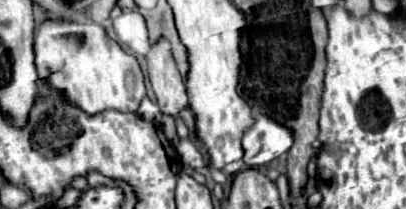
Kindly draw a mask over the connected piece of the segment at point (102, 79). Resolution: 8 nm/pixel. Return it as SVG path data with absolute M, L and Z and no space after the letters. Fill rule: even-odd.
M46 21L36 29L34 53L40 79L48 81L54 89L64 91L68 101L80 105L80 109L84 109L88 115L104 109L116 109L124 113L136 111L140 101L146 97L144 75L136 57L128 55L96 23L80 25Z

